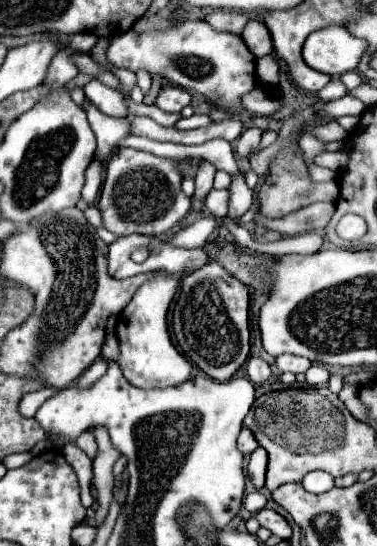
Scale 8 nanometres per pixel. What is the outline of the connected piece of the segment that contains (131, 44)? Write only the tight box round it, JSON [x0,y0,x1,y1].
[107,21,255,109]

